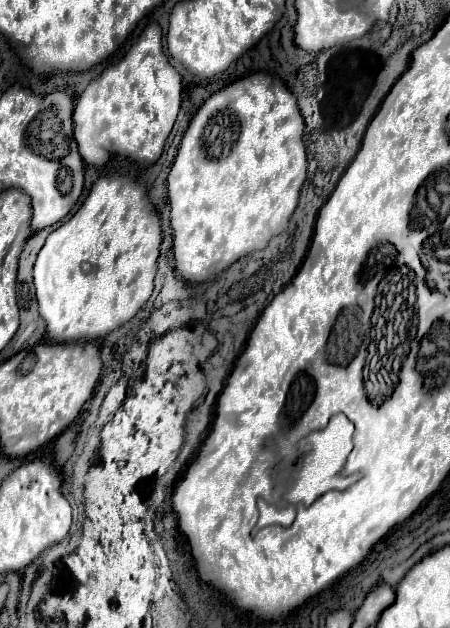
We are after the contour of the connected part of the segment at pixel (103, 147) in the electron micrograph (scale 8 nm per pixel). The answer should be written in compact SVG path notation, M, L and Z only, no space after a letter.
M148 24L146 30L140 34L138 42L126 52L126 56L114 64L108 66L98 78L94 78L86 90L76 100L74 110L74 138L78 142L80 156L84 162L92 166L106 164L114 154L132 158L134 162L142 162L144 166L154 164L164 150L164 142L174 126L174 120L178 116L182 102L182 78L172 68L168 58L162 52L162 30L158 24Z

